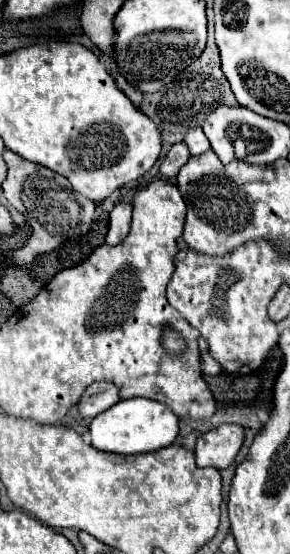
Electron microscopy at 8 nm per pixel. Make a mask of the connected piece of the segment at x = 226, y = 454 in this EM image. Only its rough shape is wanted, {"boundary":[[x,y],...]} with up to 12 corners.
{"boundary":[[241,425],[197,439],[199,467],[227,469],[243,445]]}

